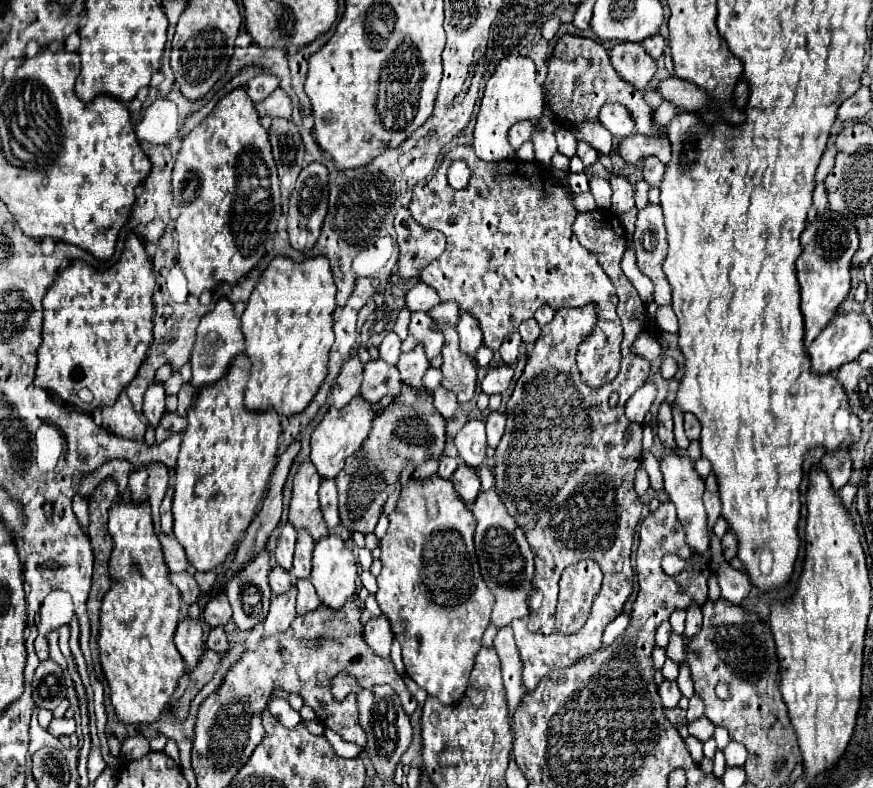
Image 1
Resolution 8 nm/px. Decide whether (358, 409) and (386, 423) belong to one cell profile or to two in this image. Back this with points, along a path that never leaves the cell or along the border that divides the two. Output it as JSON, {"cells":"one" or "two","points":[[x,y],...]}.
{"cells":"two","points":[[335,479],[337,474],[345,467],[345,462],[363,447],[366,439],[369,439],[374,417],[378,416]]}

